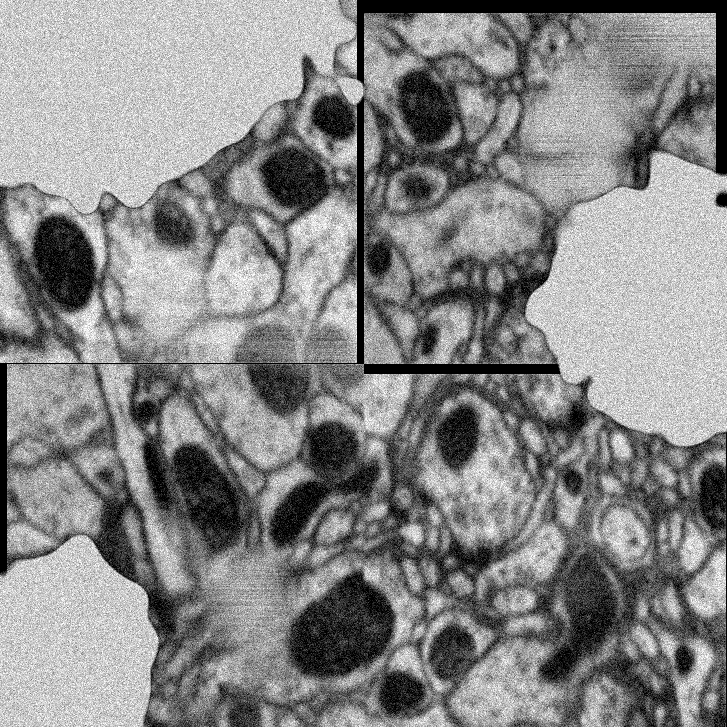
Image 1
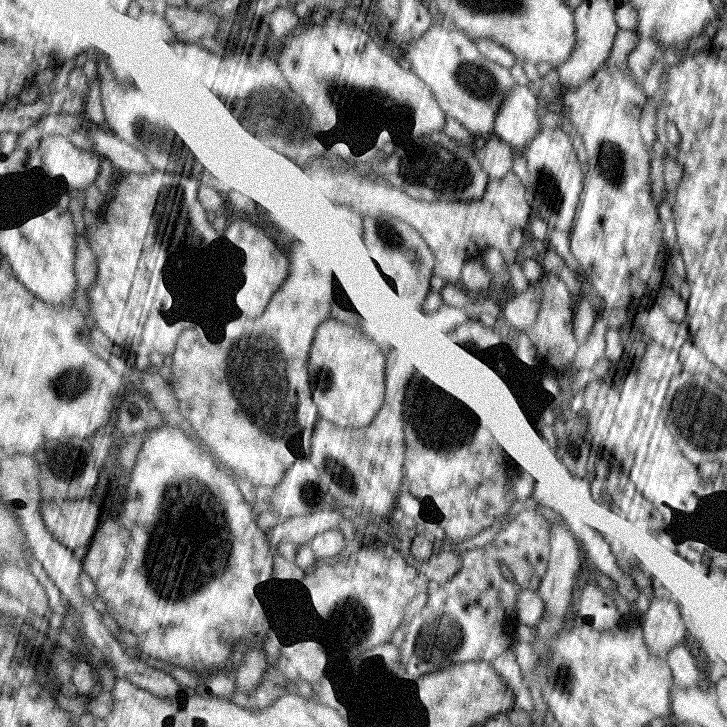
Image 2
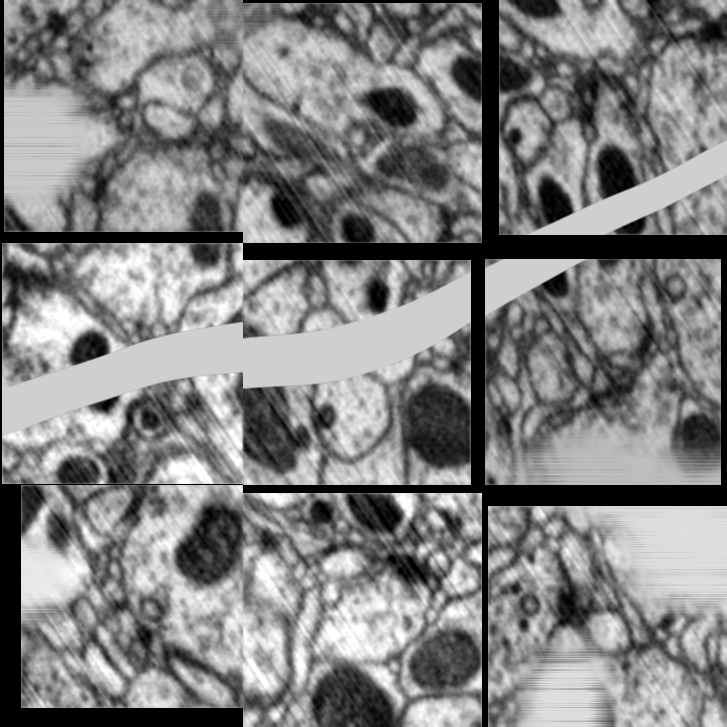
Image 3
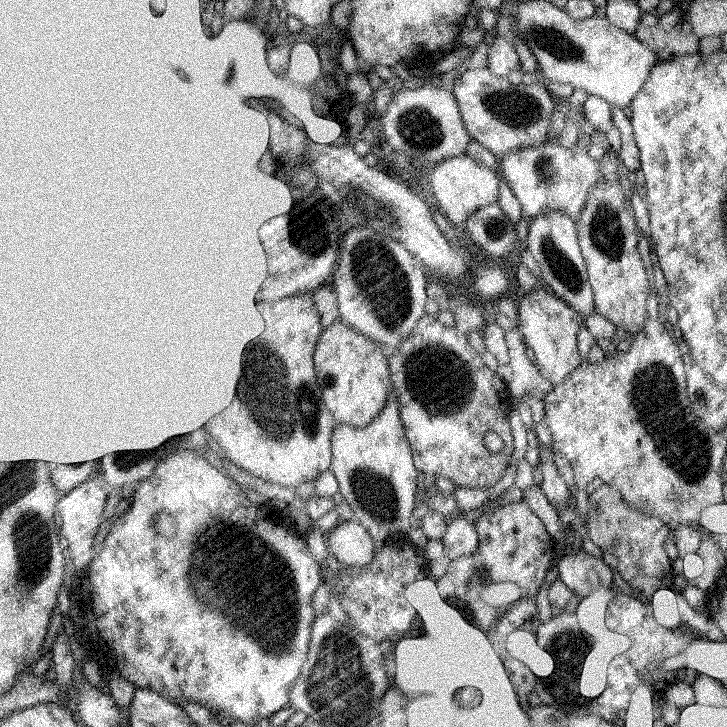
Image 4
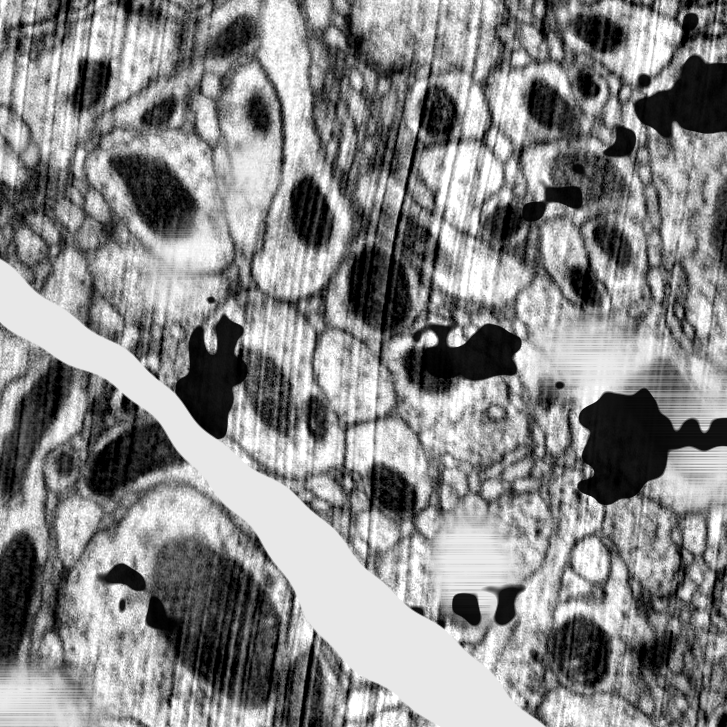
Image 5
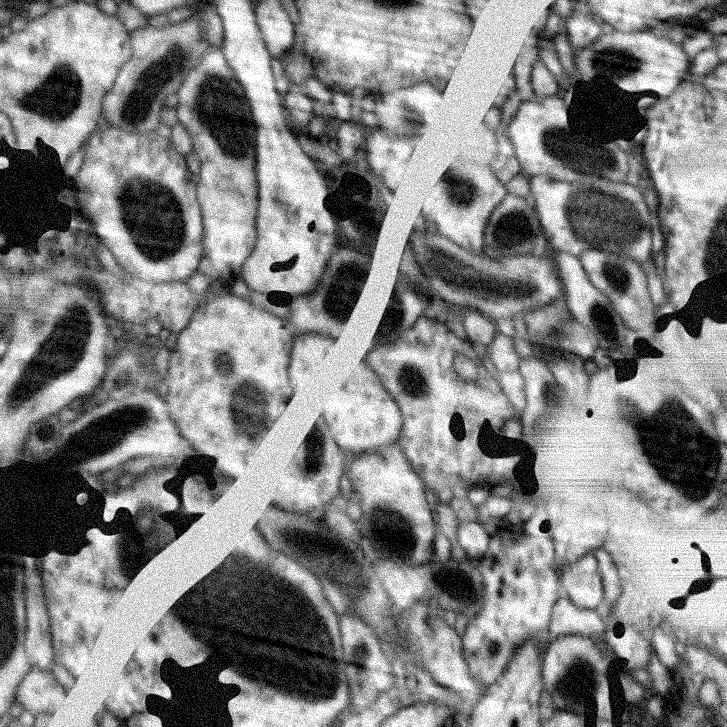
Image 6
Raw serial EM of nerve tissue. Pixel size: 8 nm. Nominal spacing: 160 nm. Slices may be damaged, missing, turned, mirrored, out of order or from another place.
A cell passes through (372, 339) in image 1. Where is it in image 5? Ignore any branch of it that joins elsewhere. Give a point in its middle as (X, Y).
(359, 385)

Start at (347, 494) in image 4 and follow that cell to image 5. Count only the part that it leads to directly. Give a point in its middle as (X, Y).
(386, 452)

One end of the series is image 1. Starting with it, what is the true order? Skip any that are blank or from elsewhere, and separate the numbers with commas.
1, 2, 3, 4, 5, 6

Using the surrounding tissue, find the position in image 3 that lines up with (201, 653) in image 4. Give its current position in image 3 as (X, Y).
(224, 639)

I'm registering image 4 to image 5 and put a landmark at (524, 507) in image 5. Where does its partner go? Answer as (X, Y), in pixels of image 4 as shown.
(509, 524)

